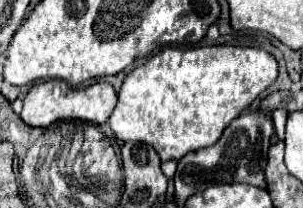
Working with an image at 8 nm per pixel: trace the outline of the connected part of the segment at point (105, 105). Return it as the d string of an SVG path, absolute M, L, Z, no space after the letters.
M48 79L48 81L34 83L34 87L28 91L28 95L24 97L24 109L22 109L20 117L30 127L48 127L60 119L80 119L80 121L100 125L100 123L108 121L114 107L116 107L116 91L112 89L110 83L98 81L88 87L72 89L64 81Z

